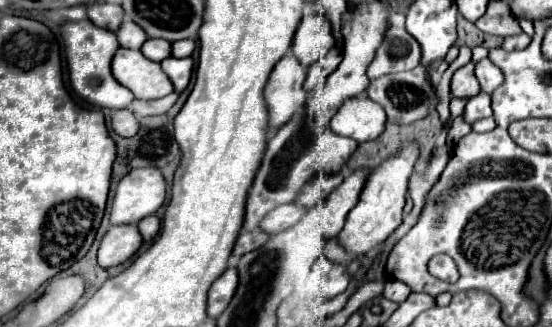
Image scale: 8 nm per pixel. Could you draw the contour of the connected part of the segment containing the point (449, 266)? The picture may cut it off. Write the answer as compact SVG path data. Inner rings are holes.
M446 254L434 256L434 258L428 262L428 271L434 277L449 283L453 283L459 278L454 260L452 260L450 256L446 256Z

